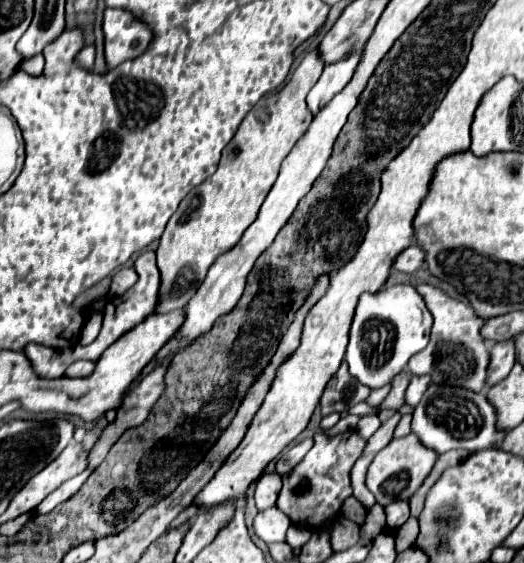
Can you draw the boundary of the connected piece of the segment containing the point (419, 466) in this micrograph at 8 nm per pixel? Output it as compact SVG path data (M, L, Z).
M409 434L405 438L393 438L391 444L385 446L371 462L365 484L373 492L377 504L381 506L387 506L395 500L409 500L409 496L423 484L423 480L431 472L435 460L437 460L437 454L425 448L415 434Z

